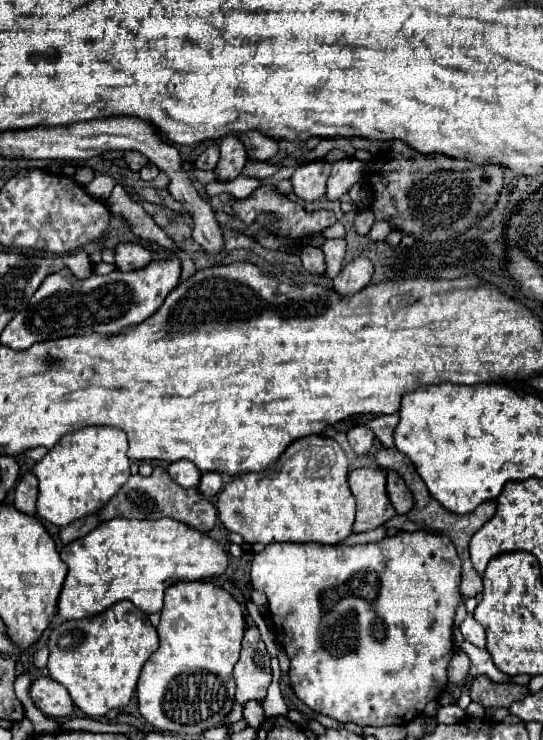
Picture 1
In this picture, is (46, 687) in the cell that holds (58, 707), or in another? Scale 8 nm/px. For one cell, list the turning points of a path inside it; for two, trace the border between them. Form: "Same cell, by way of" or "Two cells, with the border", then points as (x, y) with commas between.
Same cell, by way of (56, 709), (48, 706), (52, 699)

